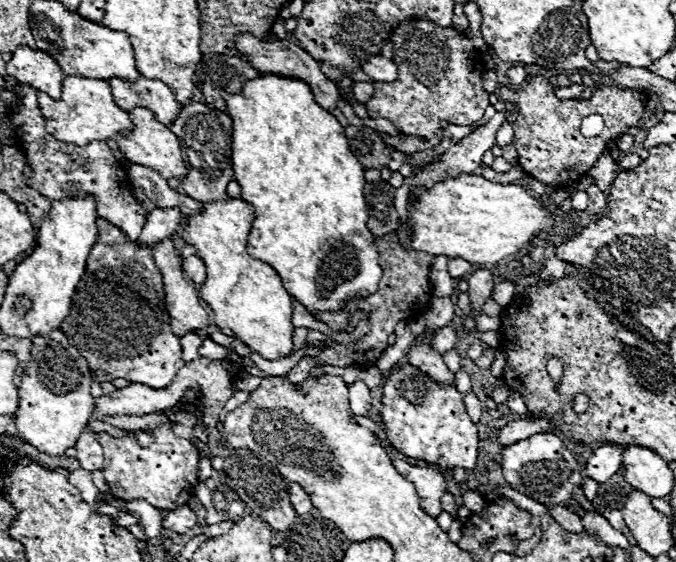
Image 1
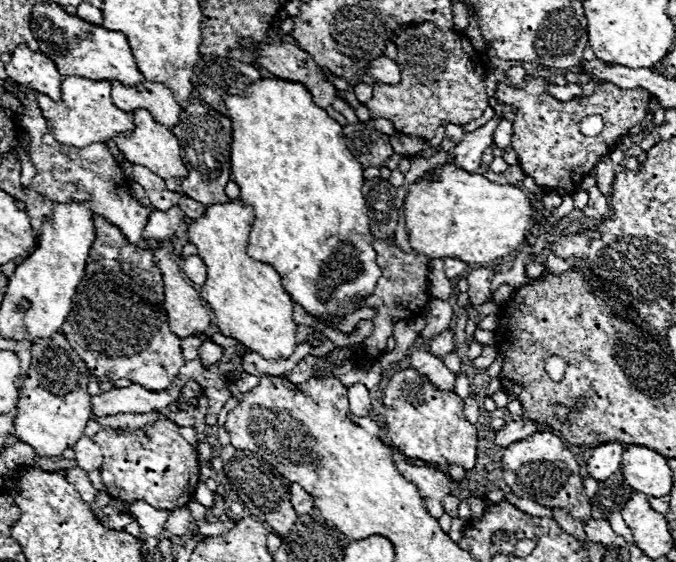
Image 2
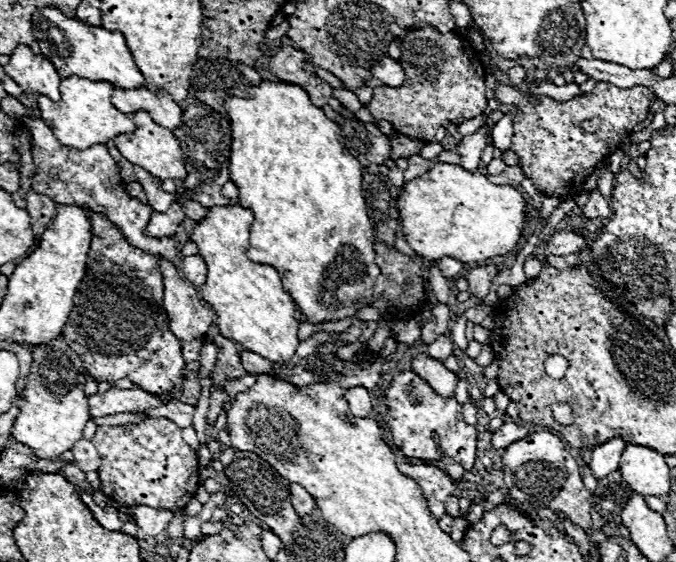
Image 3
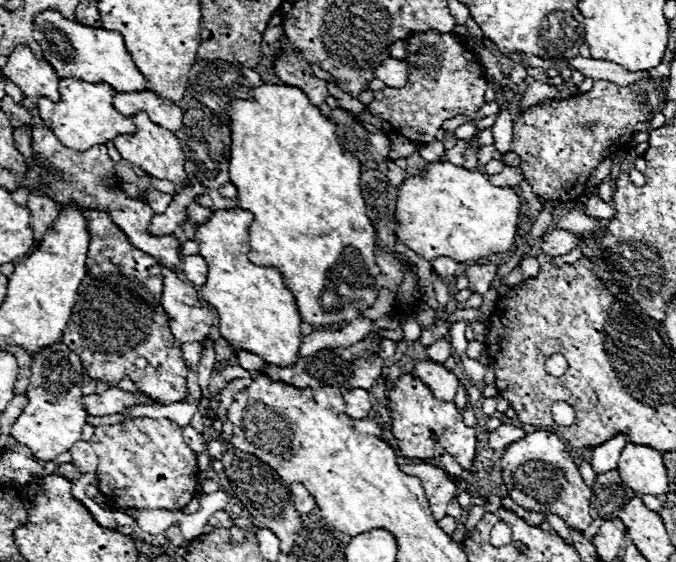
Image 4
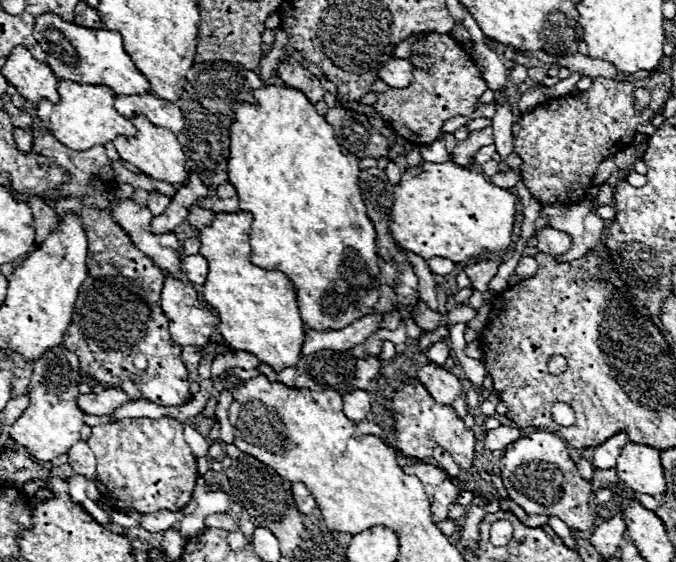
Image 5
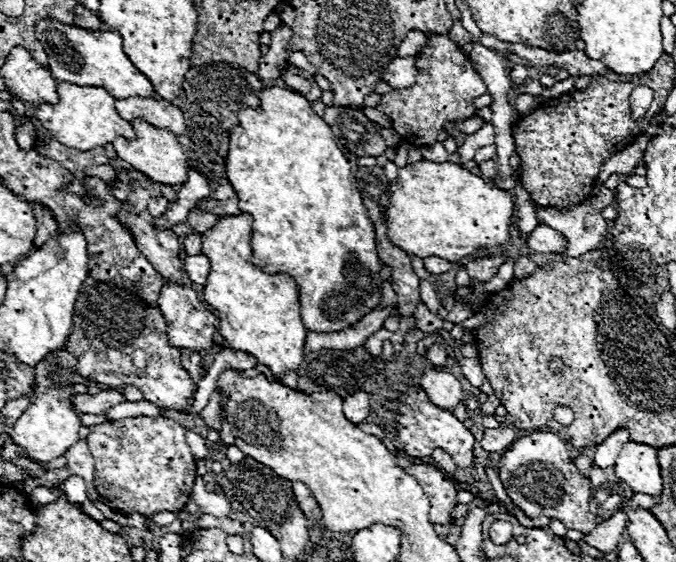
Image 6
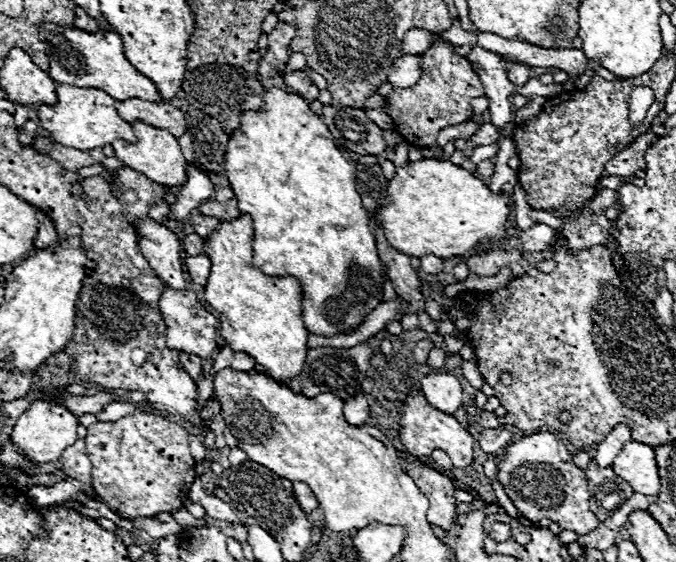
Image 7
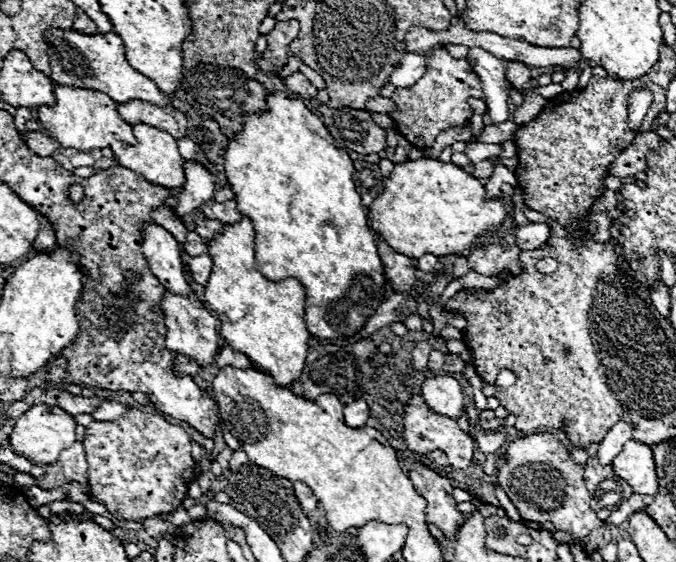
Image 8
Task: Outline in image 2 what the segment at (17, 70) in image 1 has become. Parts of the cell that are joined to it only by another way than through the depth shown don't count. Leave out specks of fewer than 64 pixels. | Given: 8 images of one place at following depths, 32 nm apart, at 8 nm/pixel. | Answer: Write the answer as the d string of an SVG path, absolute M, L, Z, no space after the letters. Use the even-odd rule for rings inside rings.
M20 44L6 64L6 74L20 86L48 94L52 100L60 100L62 74L54 60L42 52L32 52L28 46Z

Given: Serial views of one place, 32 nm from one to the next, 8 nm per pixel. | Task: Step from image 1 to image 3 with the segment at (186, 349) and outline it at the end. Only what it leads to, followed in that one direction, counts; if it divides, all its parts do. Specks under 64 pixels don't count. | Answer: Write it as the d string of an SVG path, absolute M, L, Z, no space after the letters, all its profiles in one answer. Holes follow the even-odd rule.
M188 340L188 342L182 342L182 352L184 352L184 360L186 360L186 362L198 360L200 348L202 348L202 342L200 342L200 340Z

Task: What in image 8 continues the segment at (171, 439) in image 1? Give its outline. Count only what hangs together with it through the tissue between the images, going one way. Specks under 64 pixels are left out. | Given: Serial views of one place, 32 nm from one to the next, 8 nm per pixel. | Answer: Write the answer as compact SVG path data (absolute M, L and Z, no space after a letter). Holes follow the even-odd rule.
M132 408L124 416L114 422L92 422L86 426L84 438L86 458L90 464L88 482L92 500L100 502L112 512L118 520L138 520L138 518L154 518L158 514L174 512L188 494L188 486L194 480L194 458L190 454L190 436L184 428L166 422L162 416L146 414L142 410Z

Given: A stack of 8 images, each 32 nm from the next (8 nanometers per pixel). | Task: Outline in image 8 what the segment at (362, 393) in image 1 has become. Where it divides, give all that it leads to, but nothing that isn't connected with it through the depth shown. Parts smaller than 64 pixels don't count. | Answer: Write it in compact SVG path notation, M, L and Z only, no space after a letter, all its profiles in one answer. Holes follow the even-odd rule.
M354 400L344 406L344 420L352 428L362 428L368 420L368 414L370 414L370 410L364 400Z

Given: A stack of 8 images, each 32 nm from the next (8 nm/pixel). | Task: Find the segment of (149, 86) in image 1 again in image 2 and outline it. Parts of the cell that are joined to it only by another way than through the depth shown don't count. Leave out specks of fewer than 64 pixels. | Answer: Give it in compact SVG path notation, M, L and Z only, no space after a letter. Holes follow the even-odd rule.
M114 80L112 88L114 104L118 104L118 108L122 108L124 112L132 112L134 108L146 108L152 112L154 120L158 120L166 128L172 128L178 122L182 108L166 86L148 80L142 80L136 86L124 86Z

